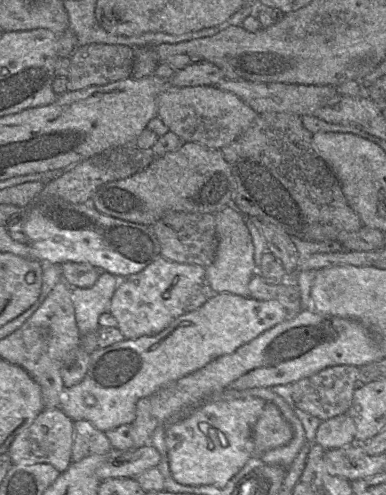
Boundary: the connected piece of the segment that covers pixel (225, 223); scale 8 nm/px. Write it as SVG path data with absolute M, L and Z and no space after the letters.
M228 205L215 213L214 216L219 242L213 263L205 268L208 284L216 294L229 293L248 297L248 285L255 274L255 264L254 246L245 225L244 215L233 205Z

